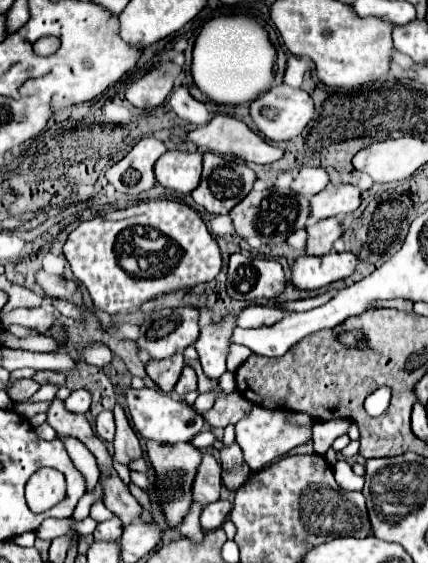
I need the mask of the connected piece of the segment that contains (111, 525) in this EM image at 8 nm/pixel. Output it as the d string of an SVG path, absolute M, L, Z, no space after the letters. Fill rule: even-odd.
M113 517L105 523L99 523L93 535L95 535L95 539L99 539L99 537L105 537L105 535L107 537L121 537L121 533L123 533L123 525L119 525L119 517Z

